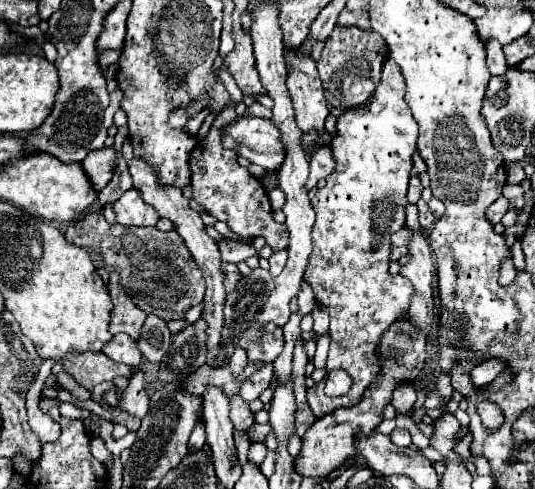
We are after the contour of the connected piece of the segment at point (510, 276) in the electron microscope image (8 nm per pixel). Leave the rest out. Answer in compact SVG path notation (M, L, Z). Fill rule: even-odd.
M506 257L506 259L502 261L502 267L500 267L500 285L510 285L514 279L516 279L514 263L512 263L510 257Z

